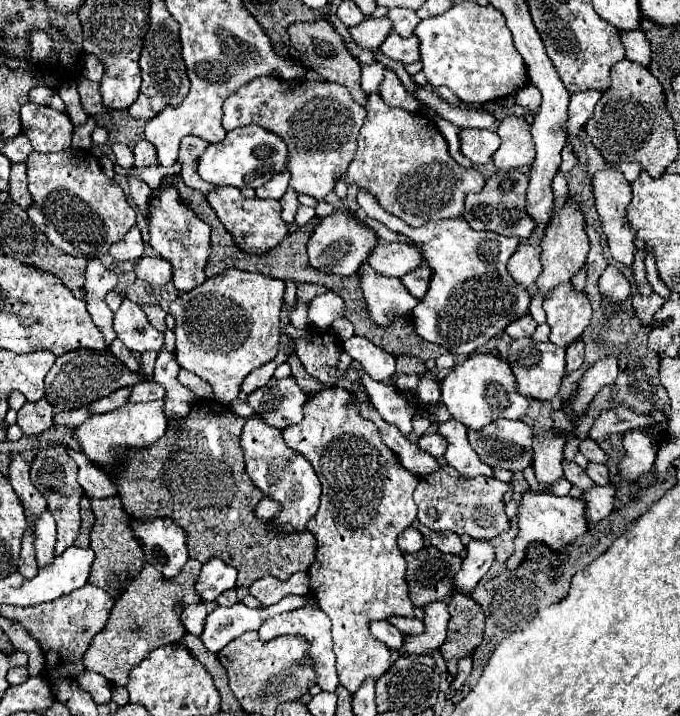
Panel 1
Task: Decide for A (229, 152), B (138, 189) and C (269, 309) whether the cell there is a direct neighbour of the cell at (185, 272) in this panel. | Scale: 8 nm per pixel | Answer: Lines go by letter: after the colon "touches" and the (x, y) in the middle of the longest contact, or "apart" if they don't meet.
A: apart
B: touches (148, 201)
C: touches (193, 288)

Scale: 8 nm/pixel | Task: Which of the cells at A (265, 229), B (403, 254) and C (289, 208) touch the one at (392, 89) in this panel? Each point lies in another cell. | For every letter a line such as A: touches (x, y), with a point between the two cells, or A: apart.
A: apart
B: apart
C: apart

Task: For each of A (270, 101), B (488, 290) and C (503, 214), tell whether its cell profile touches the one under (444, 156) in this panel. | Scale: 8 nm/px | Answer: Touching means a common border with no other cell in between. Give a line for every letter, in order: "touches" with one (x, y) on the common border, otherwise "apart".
A: touches (356, 140)
B: touches (401, 218)
C: touches (471, 192)

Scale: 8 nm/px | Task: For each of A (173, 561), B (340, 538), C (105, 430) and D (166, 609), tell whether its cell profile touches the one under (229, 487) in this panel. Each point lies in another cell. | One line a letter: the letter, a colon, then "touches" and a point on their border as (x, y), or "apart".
A: touches (176, 526)
B: touches (315, 550)
C: touches (136, 451)
D: touches (196, 559)

